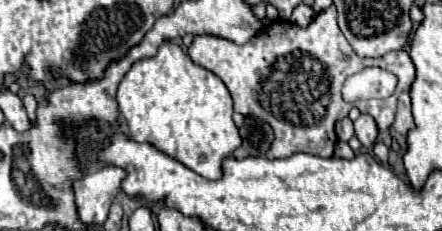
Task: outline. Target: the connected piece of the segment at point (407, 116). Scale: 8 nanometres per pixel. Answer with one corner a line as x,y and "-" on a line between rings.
403,92
403,94
399,96
397,116
395,116
393,128
395,128
399,134
407,134
409,130
415,128
415,122
413,122
413,116
411,116
411,98
409,98
407,92

